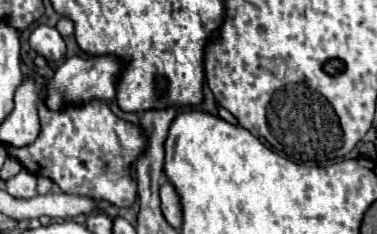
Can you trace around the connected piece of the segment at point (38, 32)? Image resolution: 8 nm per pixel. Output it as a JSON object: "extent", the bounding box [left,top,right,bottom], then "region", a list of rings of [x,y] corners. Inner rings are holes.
{"extent":[30,24,66,62],"region":[[[40,24],[30,32],[30,46],[34,52],[42,54],[48,62],[62,60],[62,56],[66,52],[60,32],[52,26],[46,26],[46,24]]]}

